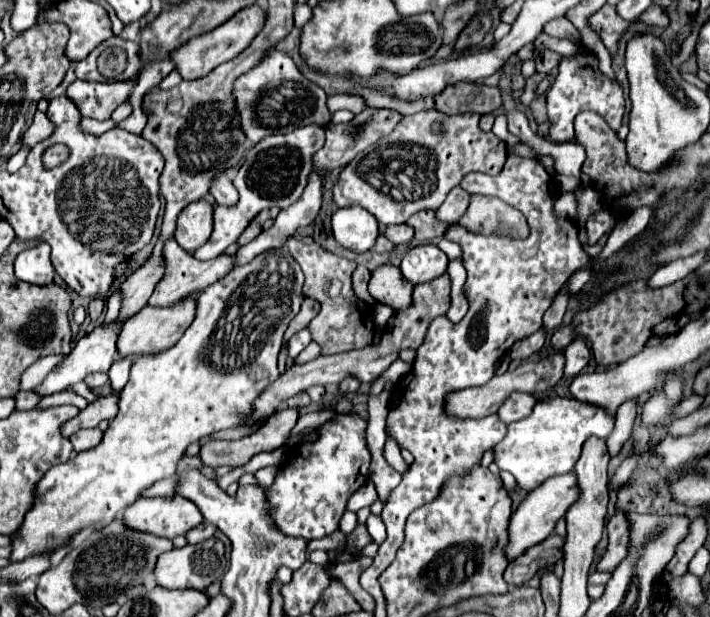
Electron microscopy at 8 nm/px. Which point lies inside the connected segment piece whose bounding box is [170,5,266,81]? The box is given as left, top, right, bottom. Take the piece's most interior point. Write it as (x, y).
(196, 57)

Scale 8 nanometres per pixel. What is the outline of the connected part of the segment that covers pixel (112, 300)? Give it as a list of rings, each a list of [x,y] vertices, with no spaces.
[[[118,293],[116,295],[110,295],[108,301],[106,301],[106,317],[104,317],[104,325],[108,325],[108,321],[114,321],[118,317],[118,311],[120,311],[120,301],[118,299]]]

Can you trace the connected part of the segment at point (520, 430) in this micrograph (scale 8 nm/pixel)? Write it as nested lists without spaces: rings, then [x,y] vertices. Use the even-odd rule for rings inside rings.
[[[552,397],[538,401],[526,419],[508,425],[508,435],[494,447],[498,469],[510,471],[520,489],[532,491],[546,479],[574,471],[580,449],[588,437],[608,439],[614,429],[614,415],[598,405],[576,401],[574,397]]]

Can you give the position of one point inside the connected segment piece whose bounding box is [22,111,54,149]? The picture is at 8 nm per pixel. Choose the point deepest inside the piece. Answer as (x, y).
(41, 128)

